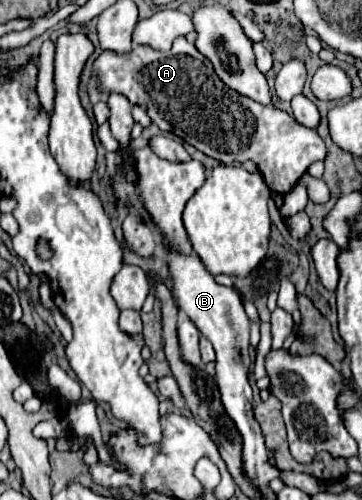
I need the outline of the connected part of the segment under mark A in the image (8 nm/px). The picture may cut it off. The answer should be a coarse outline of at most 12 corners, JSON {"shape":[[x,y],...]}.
{"shape":[[184,37],[94,61],[100,89],[288,193],[326,147]]}

